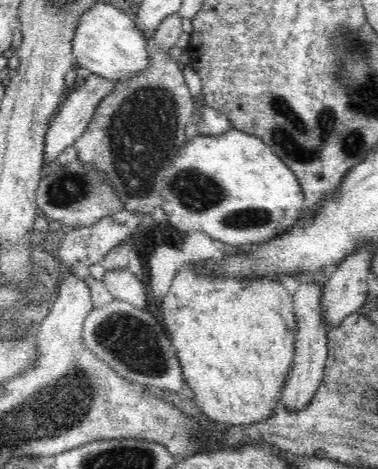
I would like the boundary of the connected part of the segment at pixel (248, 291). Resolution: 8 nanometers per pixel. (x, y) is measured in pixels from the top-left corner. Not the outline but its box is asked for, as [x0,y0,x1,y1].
[159,261,296,425]

